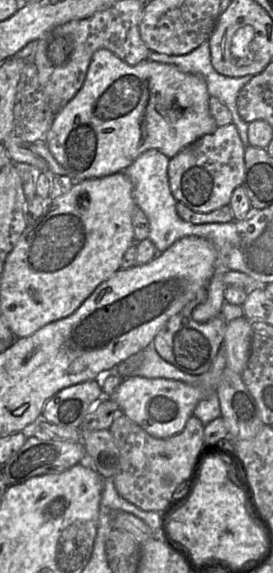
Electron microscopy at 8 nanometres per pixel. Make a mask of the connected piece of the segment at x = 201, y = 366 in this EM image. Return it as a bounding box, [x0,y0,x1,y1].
[152,287,227,376]

